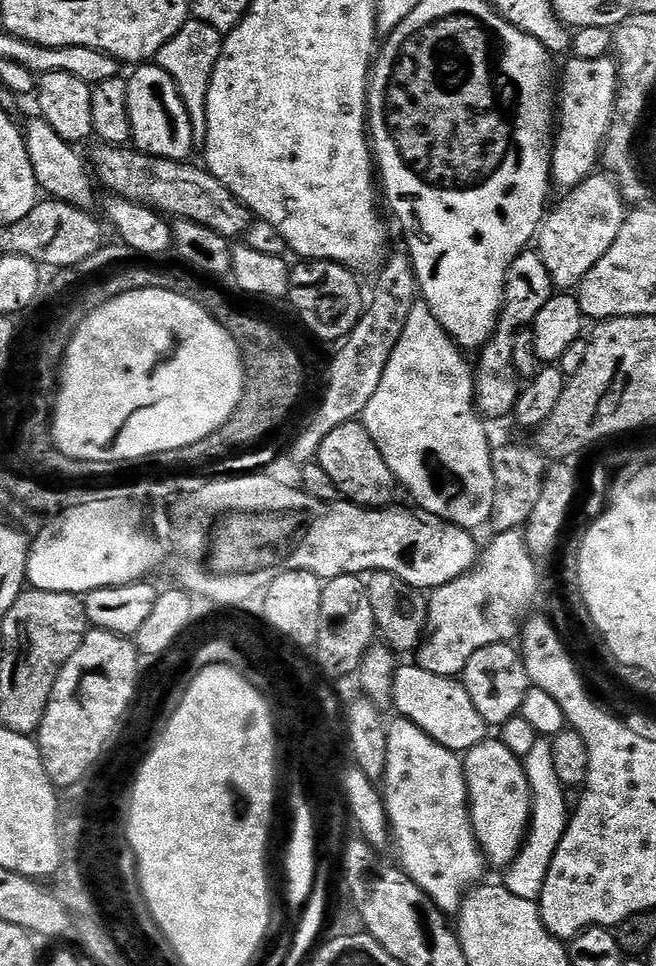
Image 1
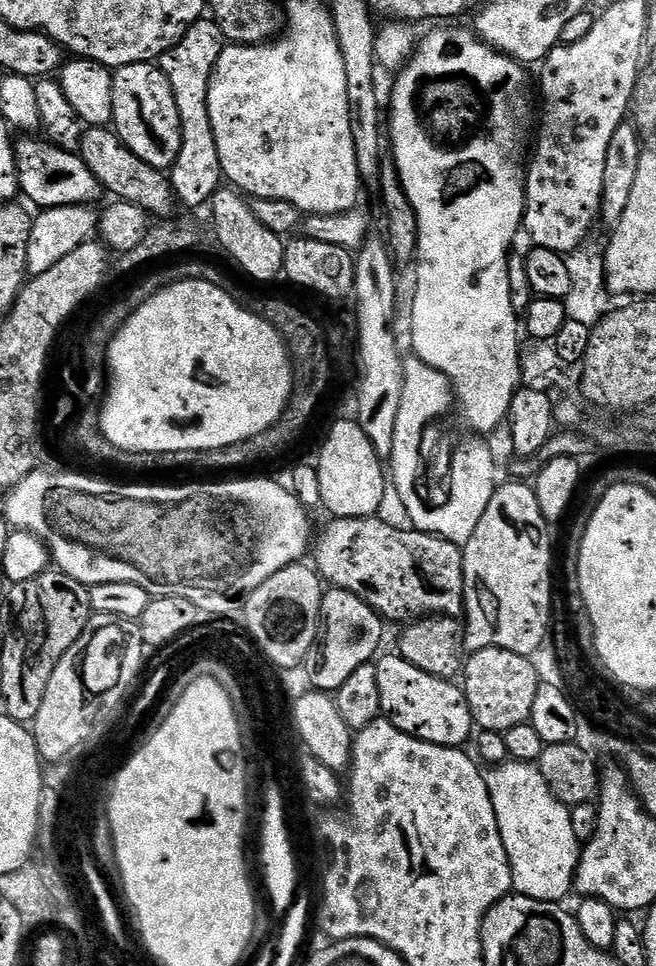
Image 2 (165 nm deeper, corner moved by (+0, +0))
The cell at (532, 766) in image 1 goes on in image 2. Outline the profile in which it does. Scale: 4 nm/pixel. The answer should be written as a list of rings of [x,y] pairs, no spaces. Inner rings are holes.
[[[500,762],[487,769],[486,779],[488,793],[494,802],[494,814],[498,818],[498,830],[502,834],[502,846],[506,846],[508,865],[512,868],[512,887],[526,898],[534,898],[542,902],[567,901],[568,891],[573,891],[576,883],[576,867],[580,865],[582,842],[575,836],[567,804],[558,802],[554,794],[550,794],[550,786],[546,786],[546,778],[542,778],[536,764],[517,764]]]

